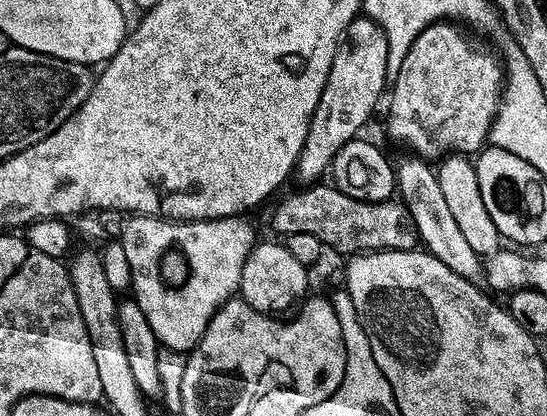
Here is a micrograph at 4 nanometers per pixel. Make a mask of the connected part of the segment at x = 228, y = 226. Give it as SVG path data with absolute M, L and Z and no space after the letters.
M132 215L125 220L124 233L118 240L125 245L127 262L130 263L134 300L142 307L150 327L154 327L154 335L163 348L188 355L206 335L208 322L212 321L217 310L239 294L242 267L246 267L246 259L250 259L258 238L251 223L243 216L201 224L201 234L196 233L184 241L188 269L192 272L188 282L184 289L167 289L160 278L160 264L180 237L176 229L179 228L175 224L158 217Z

